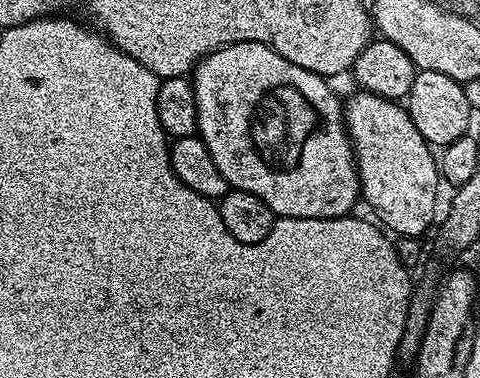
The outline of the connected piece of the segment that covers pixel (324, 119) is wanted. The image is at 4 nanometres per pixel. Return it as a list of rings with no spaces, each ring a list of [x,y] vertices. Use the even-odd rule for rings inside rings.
[[[231,43],[225,47],[220,47],[217,51],[211,51],[205,59],[200,60],[194,68],[194,74],[190,79],[194,89],[194,101],[196,102],[196,129],[200,140],[210,151],[210,157],[214,157],[214,165],[218,165],[218,173],[226,177],[229,188],[254,193],[266,205],[270,205],[272,212],[285,219],[294,217],[322,217],[323,219],[333,219],[343,215],[353,214],[356,199],[361,198],[360,177],[356,168],[356,157],[352,152],[352,140],[348,138],[348,129],[344,122],[342,103],[336,100],[336,95],[332,92],[332,87],[327,78],[323,75],[315,75],[302,65],[294,65],[286,61],[274,49],[270,49],[261,43]]]

